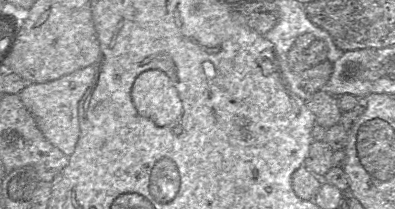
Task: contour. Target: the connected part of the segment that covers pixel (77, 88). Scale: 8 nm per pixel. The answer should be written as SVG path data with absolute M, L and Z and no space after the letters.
M90 65L51 82L28 84L19 93L21 101L36 120L45 138L67 156L74 152L78 142L78 106L94 76L95 67Z

